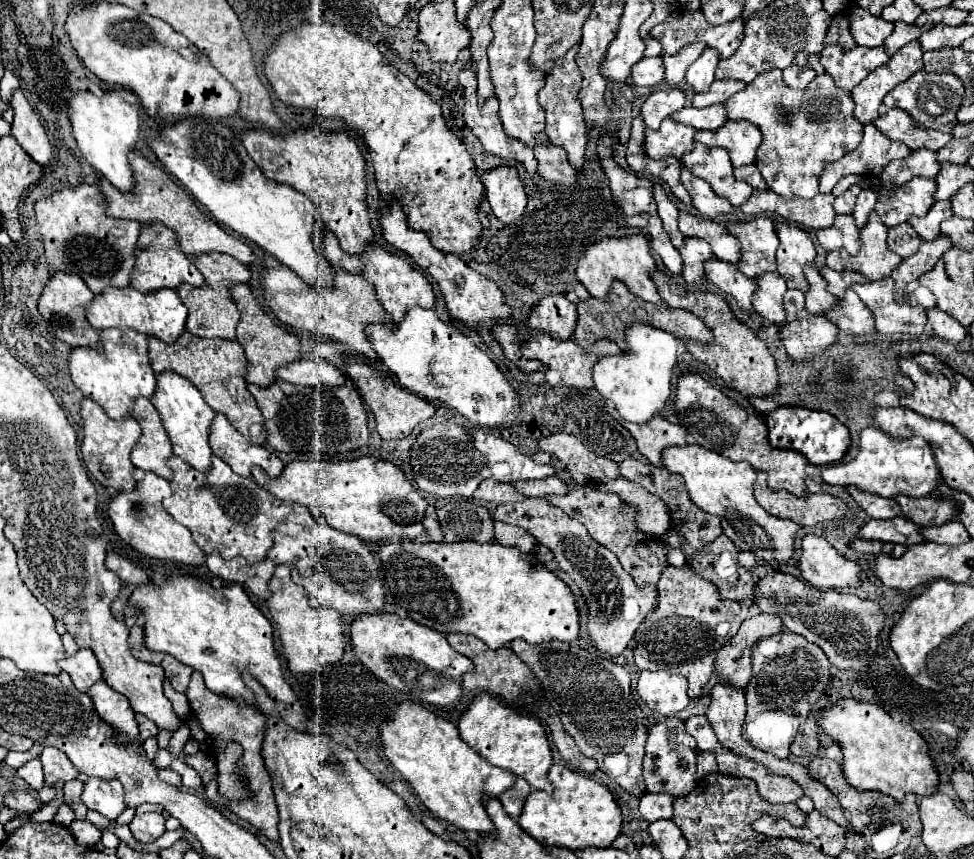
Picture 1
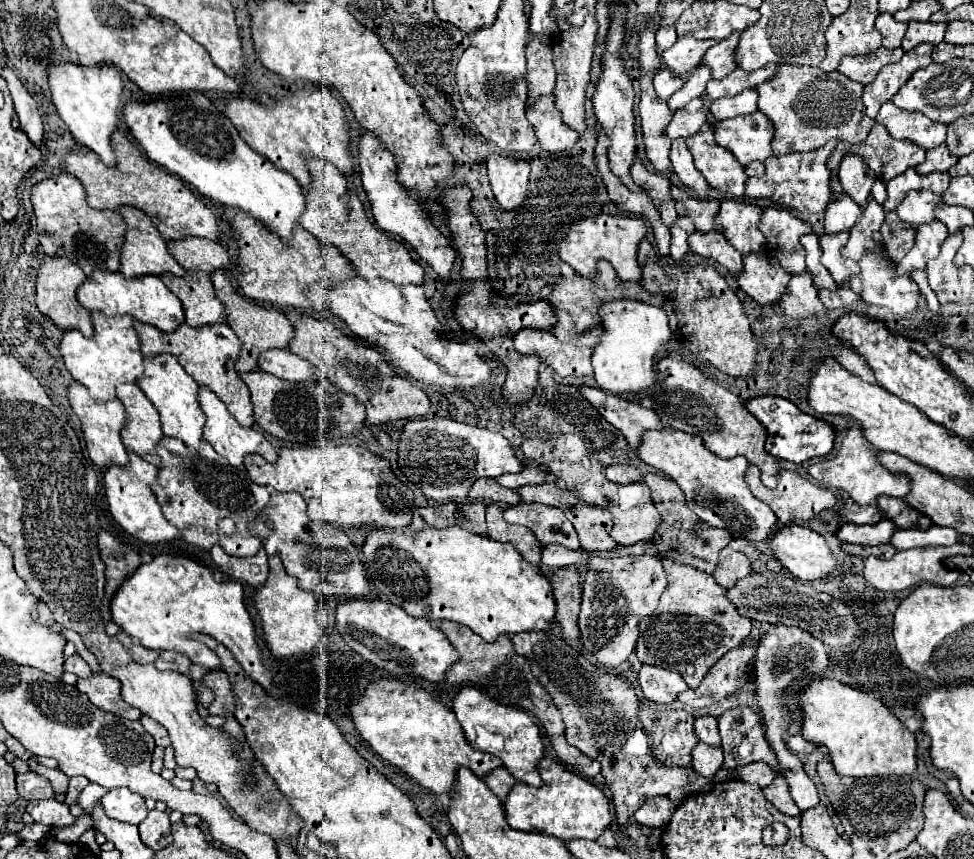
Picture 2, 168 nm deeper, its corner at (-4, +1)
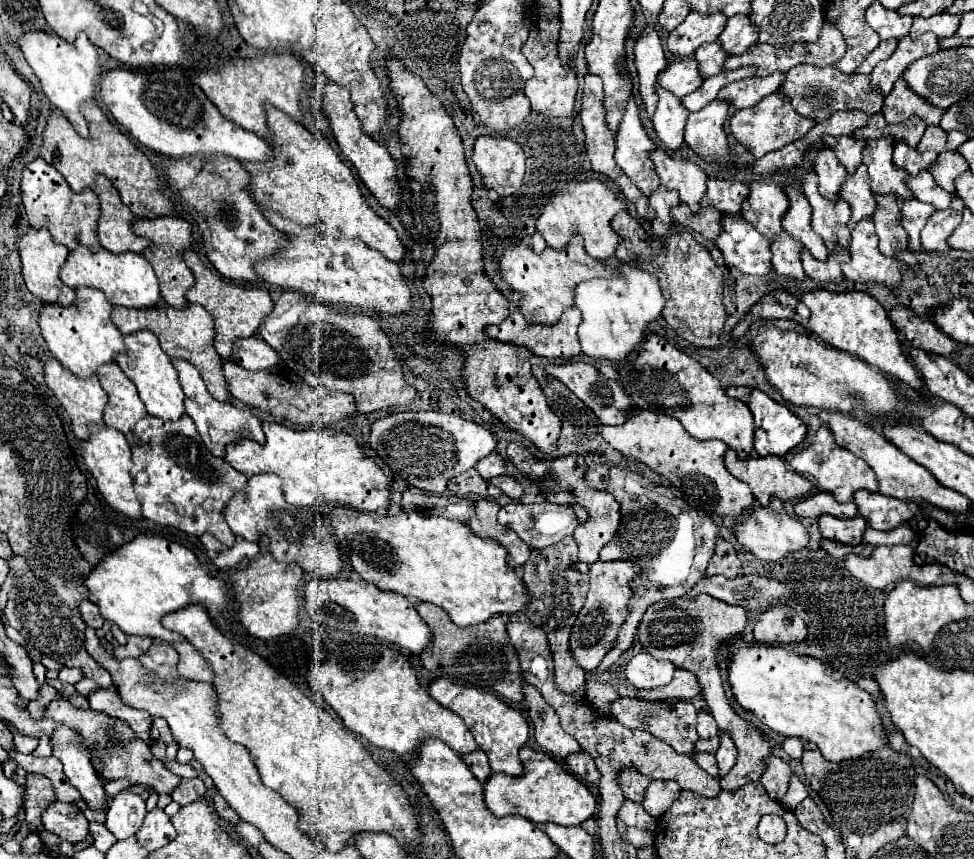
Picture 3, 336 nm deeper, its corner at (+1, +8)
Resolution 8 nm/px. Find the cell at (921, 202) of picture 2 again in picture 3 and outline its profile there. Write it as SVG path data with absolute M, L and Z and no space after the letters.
M892 137L870 139L864 147L864 153L862 153L864 165L868 167L870 187L874 193L880 193L880 195L896 193L900 199L906 199L906 197L912 197L910 189L906 185L908 173L894 167L892 147L894 147Z

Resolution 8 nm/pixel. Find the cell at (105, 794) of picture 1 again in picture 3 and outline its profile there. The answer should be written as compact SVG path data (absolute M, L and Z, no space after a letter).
M120 791L114 803L106 811L106 827L118 839L130 839L142 827L146 809L140 795L132 795L128 791Z

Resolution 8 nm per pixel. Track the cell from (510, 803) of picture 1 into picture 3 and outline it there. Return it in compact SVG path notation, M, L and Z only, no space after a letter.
M476 749L474 753L468 753L468 755L462 755L462 761L470 767L470 771L474 773L474 777L484 783L488 779L488 775L492 773L490 765L488 765L488 757L482 749Z

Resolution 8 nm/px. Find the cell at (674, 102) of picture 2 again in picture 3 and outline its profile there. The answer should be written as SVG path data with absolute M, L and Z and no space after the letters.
M712 41L706 45L700 45L698 51L694 53L696 61L700 63L700 73L704 79L718 75L724 69L724 61L728 59L726 49L722 49L720 41Z

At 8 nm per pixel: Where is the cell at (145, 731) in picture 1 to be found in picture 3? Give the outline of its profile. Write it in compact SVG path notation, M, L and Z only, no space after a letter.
M154 719L150 733L152 733L152 739L156 739L156 741L164 741L164 743L174 741L174 737L170 733L170 727L168 727L168 723L164 719Z

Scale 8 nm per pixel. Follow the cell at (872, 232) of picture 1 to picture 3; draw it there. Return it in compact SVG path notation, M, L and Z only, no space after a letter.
M860 163L852 175L846 175L846 185L842 185L842 199L848 201L852 207L852 217L848 223L850 229L854 229L854 225L860 219L874 213L876 199L870 189L870 183L868 183L868 173L866 173L864 163Z

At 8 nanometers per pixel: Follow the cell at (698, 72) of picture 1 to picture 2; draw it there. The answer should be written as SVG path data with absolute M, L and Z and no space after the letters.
M735 32L735 34L731 34L729 38L713 44L713 46L703 54L701 66L711 68L713 78L723 80L727 74L731 74L731 72L737 68L737 64L735 64L735 60L733 60L733 52L735 52L737 40L739 40L739 34Z

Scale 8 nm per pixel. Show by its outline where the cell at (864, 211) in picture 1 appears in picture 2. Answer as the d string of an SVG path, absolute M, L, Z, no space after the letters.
M851 156L851 160L841 160L841 168L839 168L839 182L843 186L843 190L861 206L867 206L867 198L871 194L871 186L877 180L875 172L871 172L871 168L867 168L867 164L857 158Z

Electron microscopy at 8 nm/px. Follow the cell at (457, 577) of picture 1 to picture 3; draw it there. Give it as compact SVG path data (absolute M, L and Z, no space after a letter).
M334 507L328 517L340 553L350 559L354 571L362 579L380 585L380 589L384 591L400 593L412 601L434 603L442 607L450 615L450 619L460 627L482 623L492 615L514 615L518 611L524 611L526 603L530 601L524 583L506 565L506 549L494 539L476 537L464 523L450 521L446 517L422 517L420 513L410 511L402 511L394 517L382 517L374 513L358 513L356 509L346 507Z

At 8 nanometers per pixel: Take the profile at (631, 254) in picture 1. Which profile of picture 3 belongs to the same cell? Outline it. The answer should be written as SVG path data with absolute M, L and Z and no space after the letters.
M598 179L570 181L564 189L554 191L550 201L538 215L536 229L542 233L544 241L554 249L562 249L570 241L570 237L578 233L582 235L584 249L590 257L608 259L614 255L616 245L620 241L620 237L610 227L610 219L622 209L626 209L626 201L620 197L618 191L614 191L604 181L598 181Z

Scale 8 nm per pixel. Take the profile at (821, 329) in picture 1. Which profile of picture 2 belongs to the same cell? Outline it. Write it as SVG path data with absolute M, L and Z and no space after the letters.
M805 272L801 276L791 276L791 282L787 284L787 290L781 298L781 306L787 318L799 318L813 314L815 318L825 318L827 310L823 308L817 288L813 286L811 272Z

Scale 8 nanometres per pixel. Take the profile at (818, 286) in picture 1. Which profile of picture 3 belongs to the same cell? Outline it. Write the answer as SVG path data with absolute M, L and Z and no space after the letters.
M786 179L784 191L788 195L790 209L786 211L786 217L782 217L782 227L794 239L798 239L816 259L826 259L828 249L826 249L822 237L818 237L818 233L814 233L814 229L810 225L810 203L806 201L802 187L798 183L794 183L792 179Z

